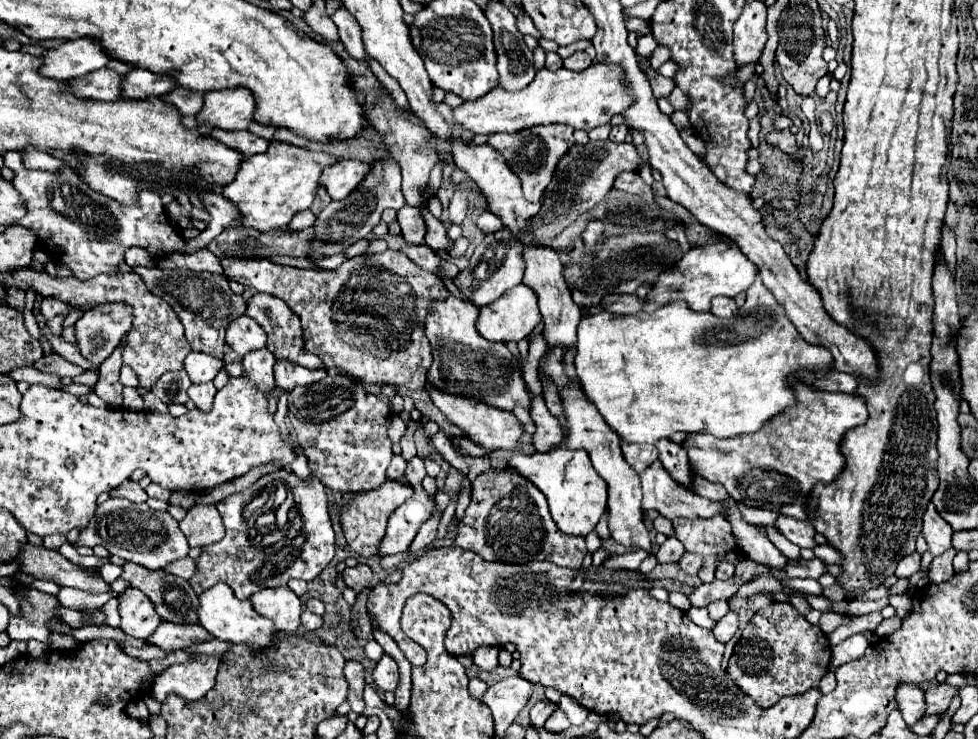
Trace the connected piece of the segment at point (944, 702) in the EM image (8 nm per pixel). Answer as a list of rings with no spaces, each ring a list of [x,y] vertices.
[[[947,683],[943,685],[933,685],[925,691],[925,699],[927,699],[927,715],[939,715],[943,713],[951,699],[959,695],[959,689],[957,687],[951,687]]]

